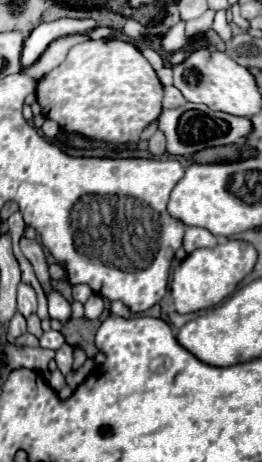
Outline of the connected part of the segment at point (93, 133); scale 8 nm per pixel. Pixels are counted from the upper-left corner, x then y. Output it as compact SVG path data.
M114 38L90 40L72 46L66 60L38 82L36 96L42 106L42 114L50 120L56 120L66 132L78 132L86 138L116 142L116 144L138 142L140 132L150 122L154 122L162 110L162 84L154 68L138 52L136 46Z

